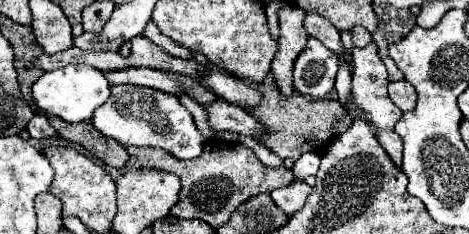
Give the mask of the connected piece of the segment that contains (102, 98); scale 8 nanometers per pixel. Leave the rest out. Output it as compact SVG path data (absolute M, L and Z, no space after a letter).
M69 64L59 70L45 72L31 88L33 102L39 110L43 110L49 116L59 116L65 122L83 122L89 120L101 104L109 100L109 82L105 74L97 68L91 68L87 64Z

